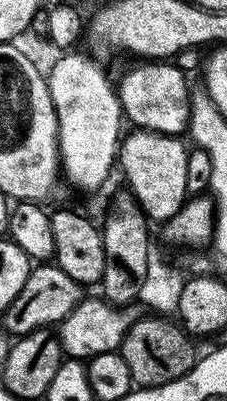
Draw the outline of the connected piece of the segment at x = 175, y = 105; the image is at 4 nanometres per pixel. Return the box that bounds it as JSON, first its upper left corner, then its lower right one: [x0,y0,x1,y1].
[118,61,192,136]

